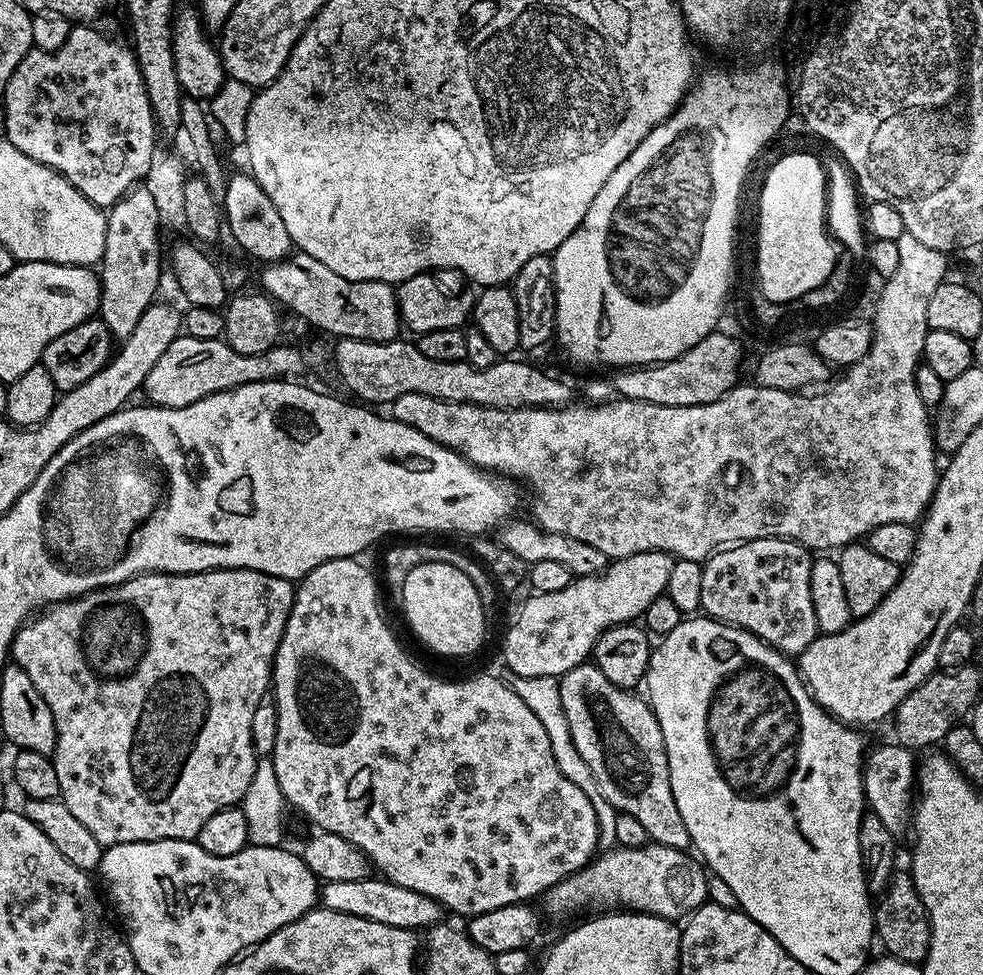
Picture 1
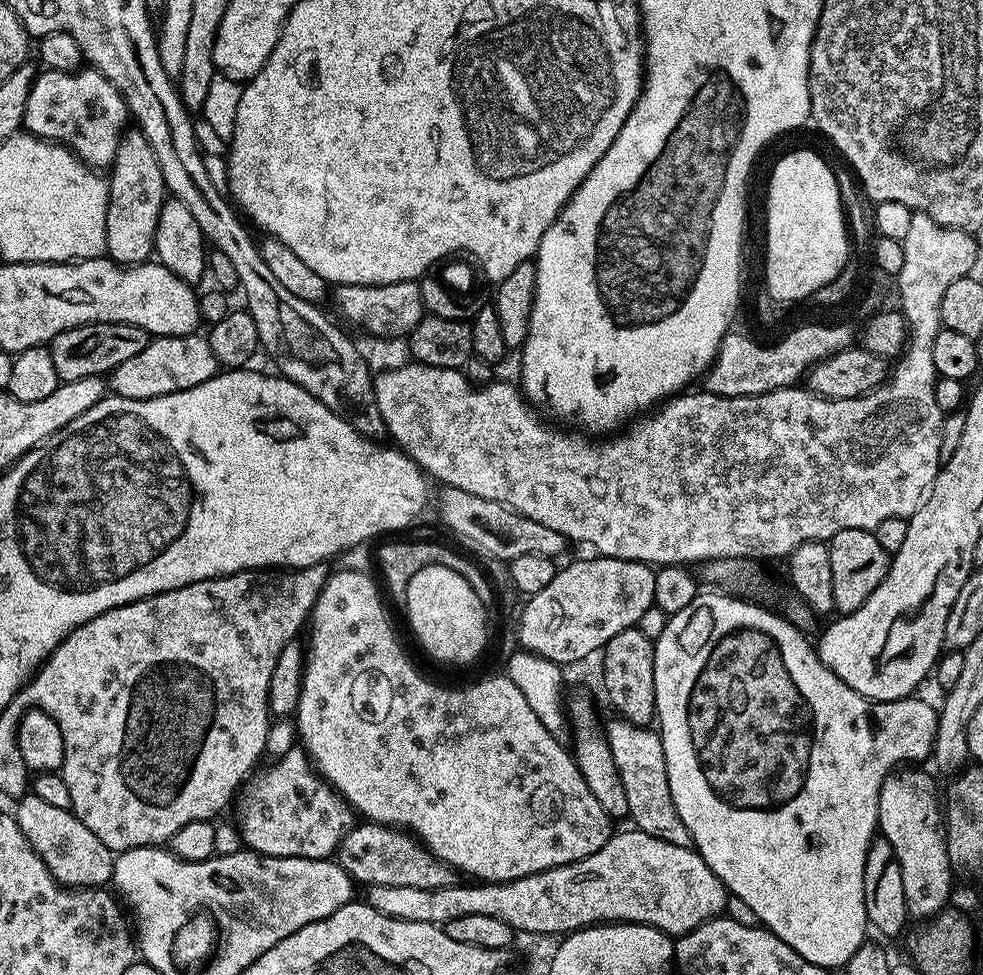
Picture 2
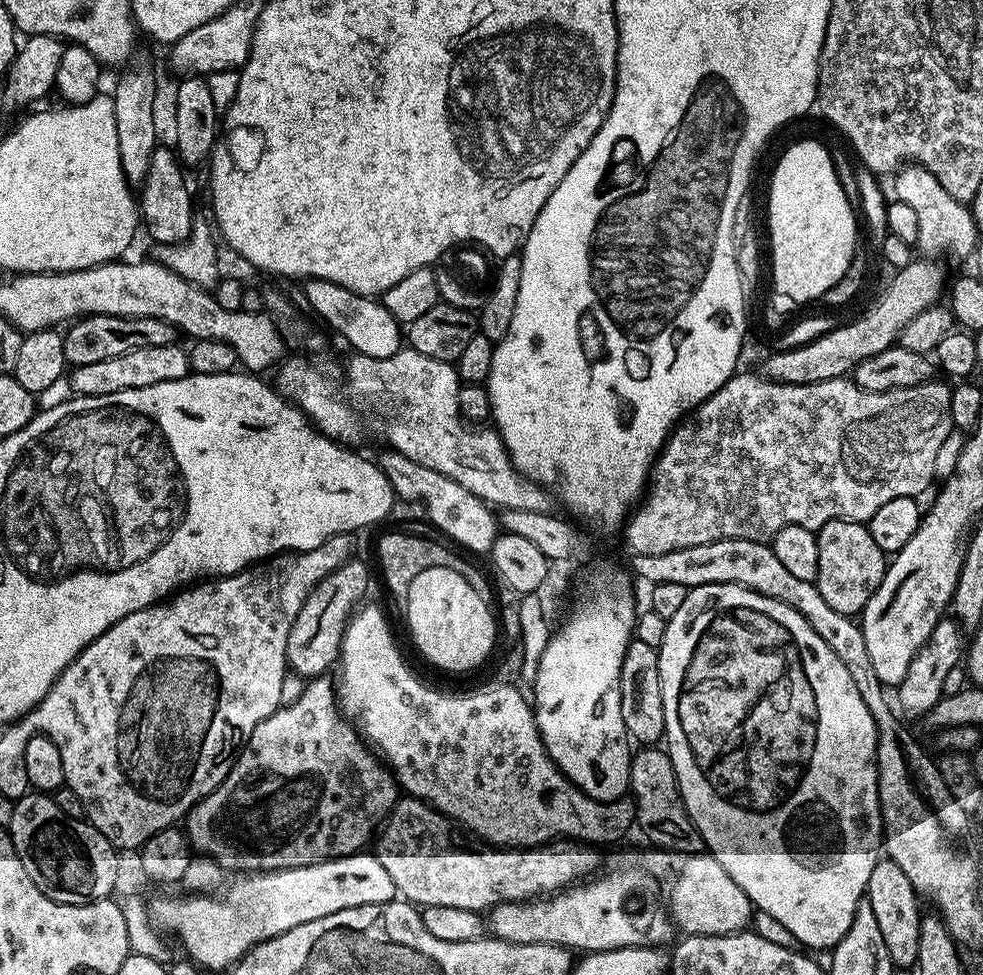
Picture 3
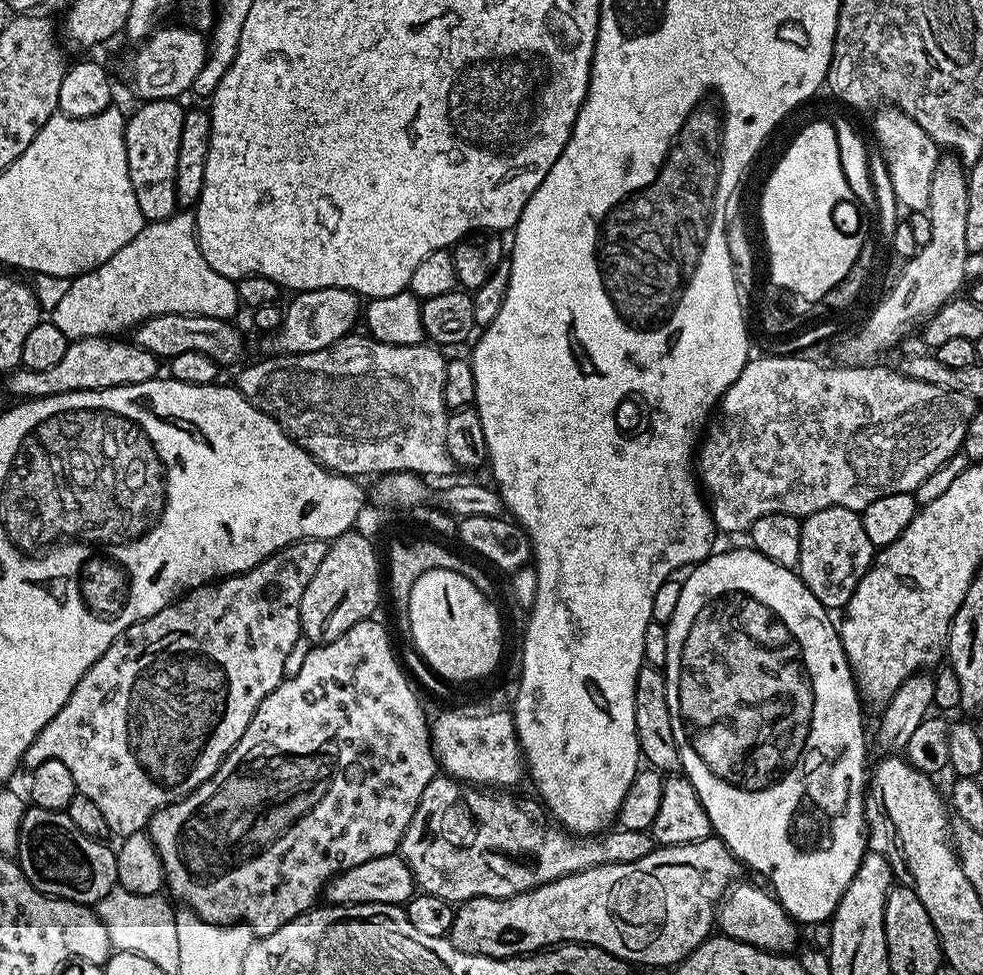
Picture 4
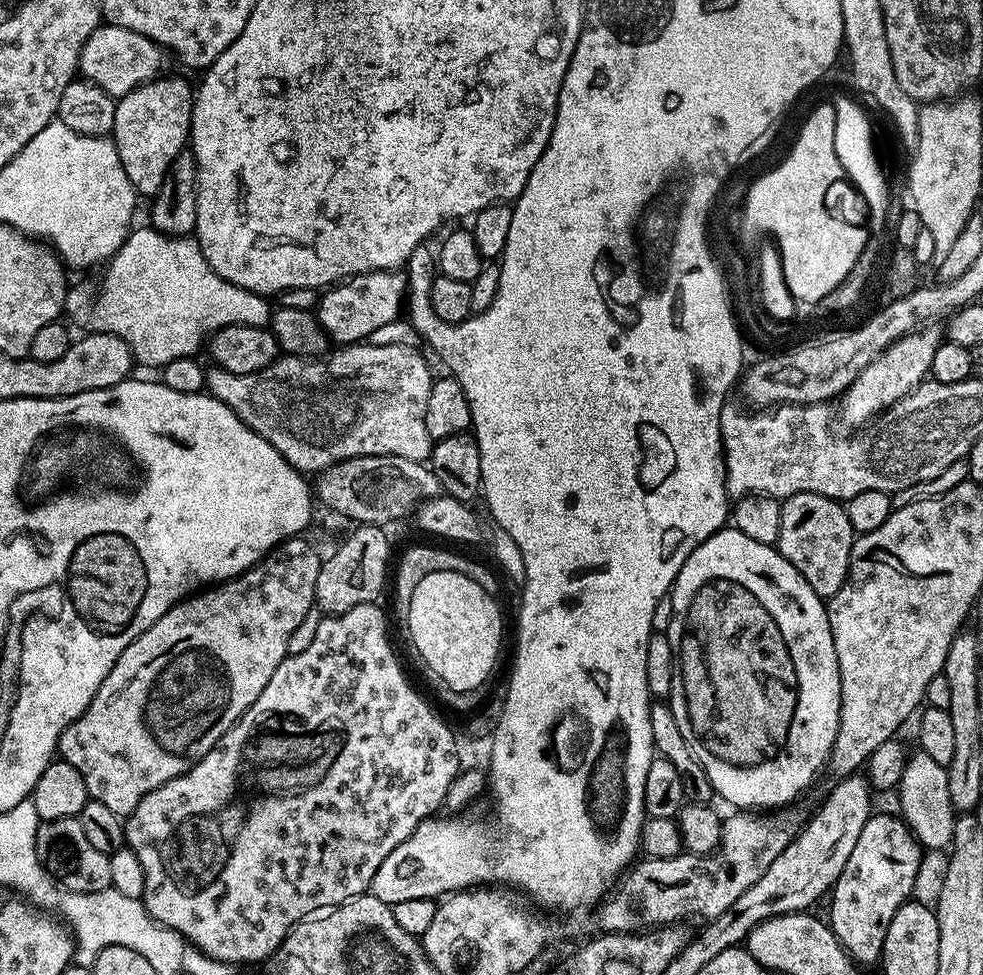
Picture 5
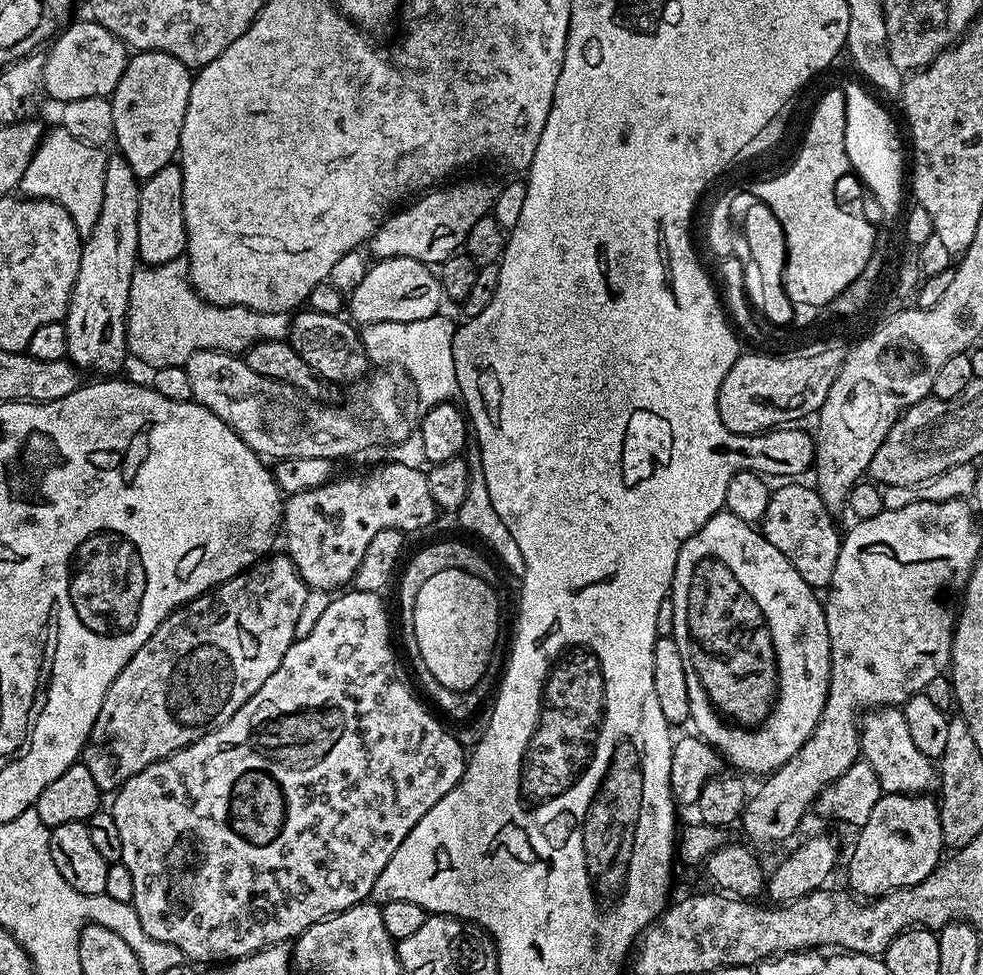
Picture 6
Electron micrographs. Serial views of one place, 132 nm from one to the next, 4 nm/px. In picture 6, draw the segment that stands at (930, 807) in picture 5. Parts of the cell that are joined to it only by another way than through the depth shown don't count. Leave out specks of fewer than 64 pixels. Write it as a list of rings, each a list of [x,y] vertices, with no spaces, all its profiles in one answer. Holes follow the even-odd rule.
[[[881,706],[865,711],[860,722],[860,750],[862,759],[870,762],[878,774],[881,793],[924,794],[937,779],[938,772],[933,761],[914,746],[910,722],[906,722],[903,707]]]

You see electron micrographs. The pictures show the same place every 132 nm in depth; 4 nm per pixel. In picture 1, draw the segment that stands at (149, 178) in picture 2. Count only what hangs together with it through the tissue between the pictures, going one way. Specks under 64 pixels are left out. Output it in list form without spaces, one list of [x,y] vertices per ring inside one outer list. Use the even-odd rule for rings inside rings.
[[[145,186],[132,188],[126,195],[113,204],[106,212],[106,246],[104,258],[98,265],[100,278],[100,311],[99,319],[110,330],[113,341],[123,342],[134,334],[134,326],[138,326],[138,318],[157,299],[156,291],[160,288],[160,232],[162,225],[158,216],[158,209],[154,206],[153,195]]]

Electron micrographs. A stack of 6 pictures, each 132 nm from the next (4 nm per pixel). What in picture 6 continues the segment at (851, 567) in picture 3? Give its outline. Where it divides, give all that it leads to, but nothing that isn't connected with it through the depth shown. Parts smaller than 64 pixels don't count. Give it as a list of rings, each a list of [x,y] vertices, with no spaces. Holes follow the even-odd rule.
[[[784,482],[780,489],[777,487],[773,491],[762,521],[762,531],[770,546],[782,550],[784,557],[812,589],[824,590],[831,585],[834,568],[838,566],[842,532],[836,529],[837,517],[822,502],[815,487],[808,485],[807,488],[800,483],[804,482]]]

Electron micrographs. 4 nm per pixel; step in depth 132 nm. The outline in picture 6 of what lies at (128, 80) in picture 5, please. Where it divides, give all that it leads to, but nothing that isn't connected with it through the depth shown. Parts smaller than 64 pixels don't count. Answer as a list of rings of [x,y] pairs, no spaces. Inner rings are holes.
[[[85,18],[67,28],[68,25],[51,41],[44,56],[43,91],[45,88],[55,102],[91,96],[111,97],[128,65],[129,49],[94,19]]]

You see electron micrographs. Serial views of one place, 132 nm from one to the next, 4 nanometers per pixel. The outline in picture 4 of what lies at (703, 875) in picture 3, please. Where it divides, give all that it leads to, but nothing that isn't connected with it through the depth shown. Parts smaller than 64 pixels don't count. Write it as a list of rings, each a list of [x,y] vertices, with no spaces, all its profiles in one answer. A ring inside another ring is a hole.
[[[733,883],[718,905],[716,924],[719,931],[725,936],[755,948],[781,954],[791,953],[793,951],[791,948],[796,944],[796,931],[798,931],[792,917],[784,911],[784,907],[771,891],[763,887],[760,889],[756,884],[740,883]]]

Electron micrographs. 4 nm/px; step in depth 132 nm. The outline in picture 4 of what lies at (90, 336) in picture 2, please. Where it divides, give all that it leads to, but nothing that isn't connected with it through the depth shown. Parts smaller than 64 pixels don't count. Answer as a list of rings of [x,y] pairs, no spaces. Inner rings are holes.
[[[158,314],[149,320],[143,320],[134,329],[134,343],[142,350],[150,350],[161,361],[167,362],[178,354],[187,354],[194,350],[206,354],[215,364],[239,365],[244,356],[244,336],[235,328],[235,323],[222,318],[206,318],[198,314]]]

